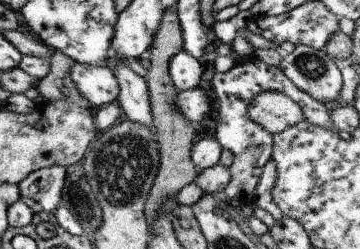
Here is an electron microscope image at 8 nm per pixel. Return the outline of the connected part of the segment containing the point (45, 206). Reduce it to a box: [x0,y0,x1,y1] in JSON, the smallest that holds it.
[16,166,65,213]

